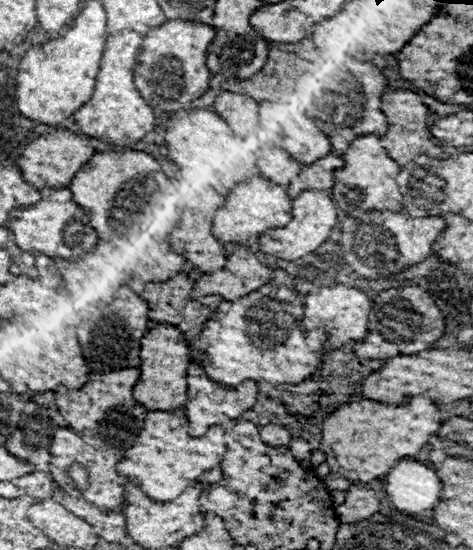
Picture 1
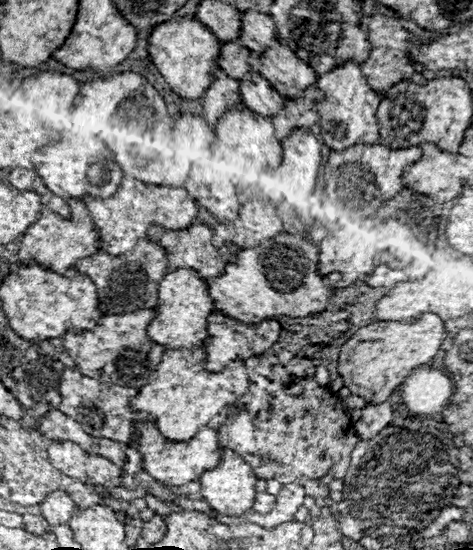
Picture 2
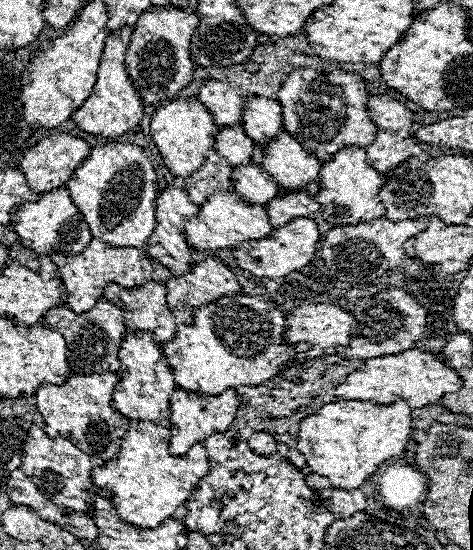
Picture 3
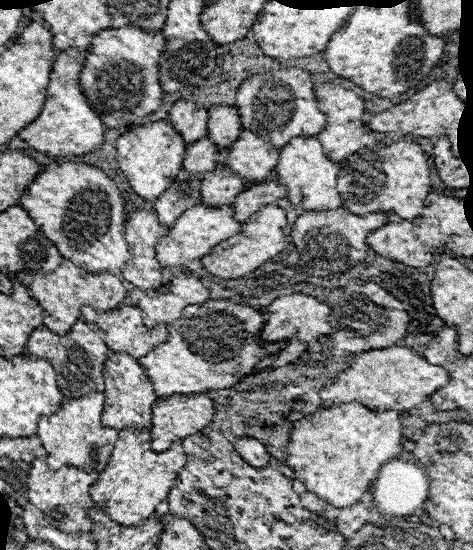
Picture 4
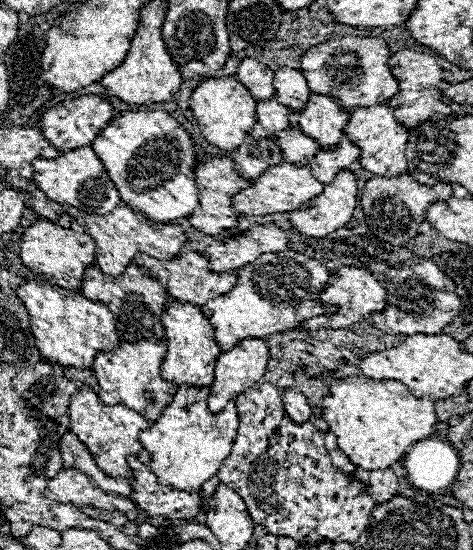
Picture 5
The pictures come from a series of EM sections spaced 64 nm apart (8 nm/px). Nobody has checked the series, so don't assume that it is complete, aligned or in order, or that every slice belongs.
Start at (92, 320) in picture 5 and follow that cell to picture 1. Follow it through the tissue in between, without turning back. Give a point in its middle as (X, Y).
(32, 353)

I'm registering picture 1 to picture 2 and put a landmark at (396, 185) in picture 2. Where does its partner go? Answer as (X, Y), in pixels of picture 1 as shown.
(416, 250)

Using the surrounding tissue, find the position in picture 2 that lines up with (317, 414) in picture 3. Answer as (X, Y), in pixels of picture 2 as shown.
(352, 337)

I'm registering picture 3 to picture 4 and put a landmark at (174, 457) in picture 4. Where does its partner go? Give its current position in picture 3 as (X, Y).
(192, 464)

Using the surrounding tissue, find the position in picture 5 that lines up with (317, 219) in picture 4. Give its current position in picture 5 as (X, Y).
(386, 186)

